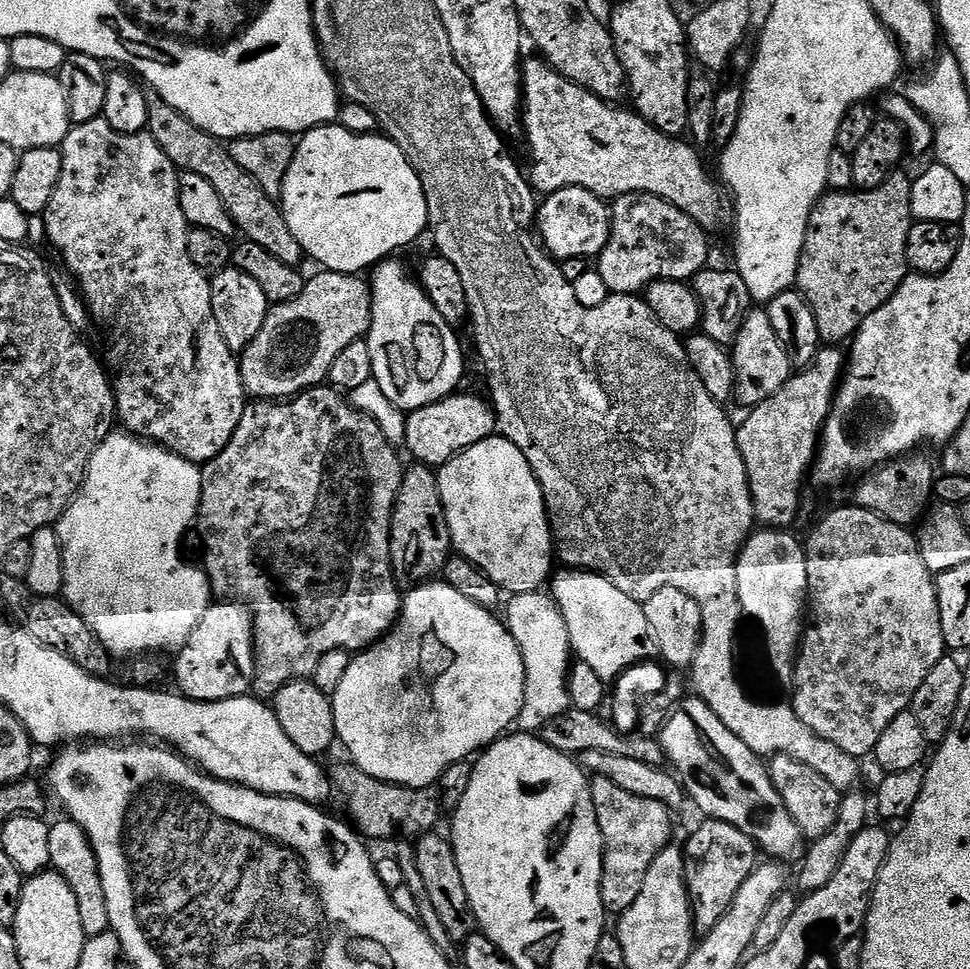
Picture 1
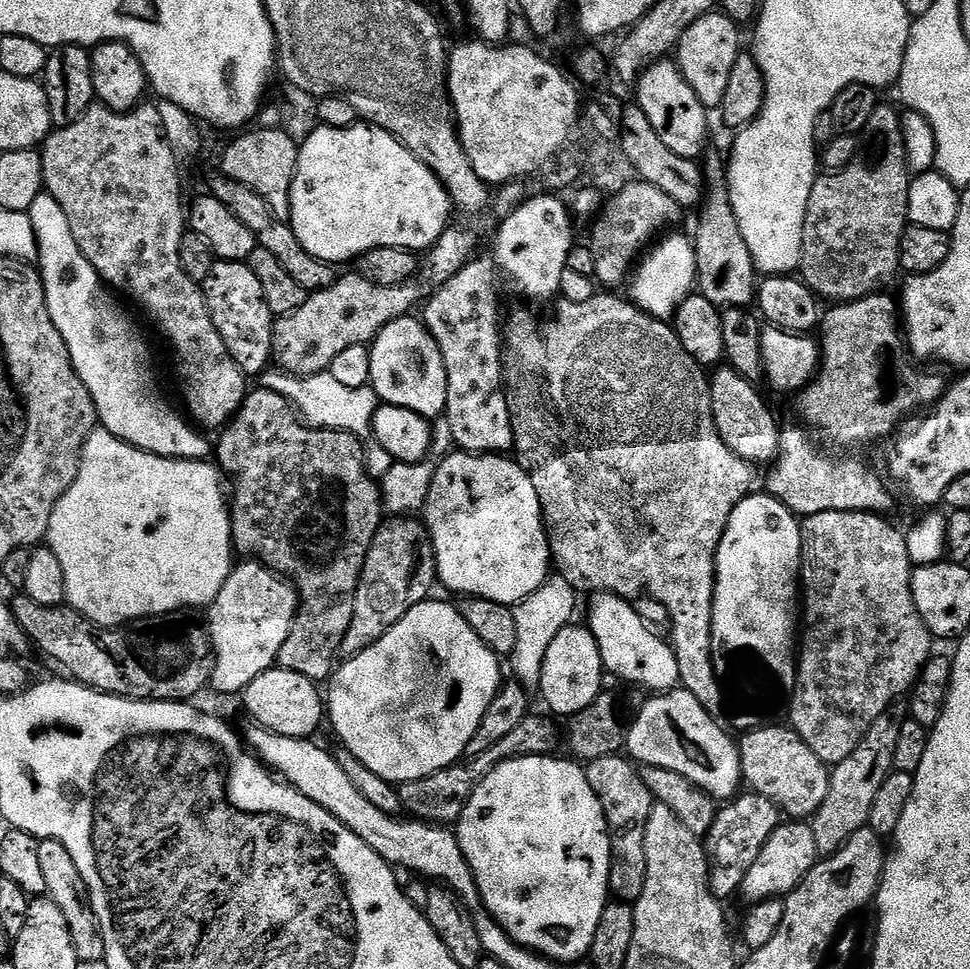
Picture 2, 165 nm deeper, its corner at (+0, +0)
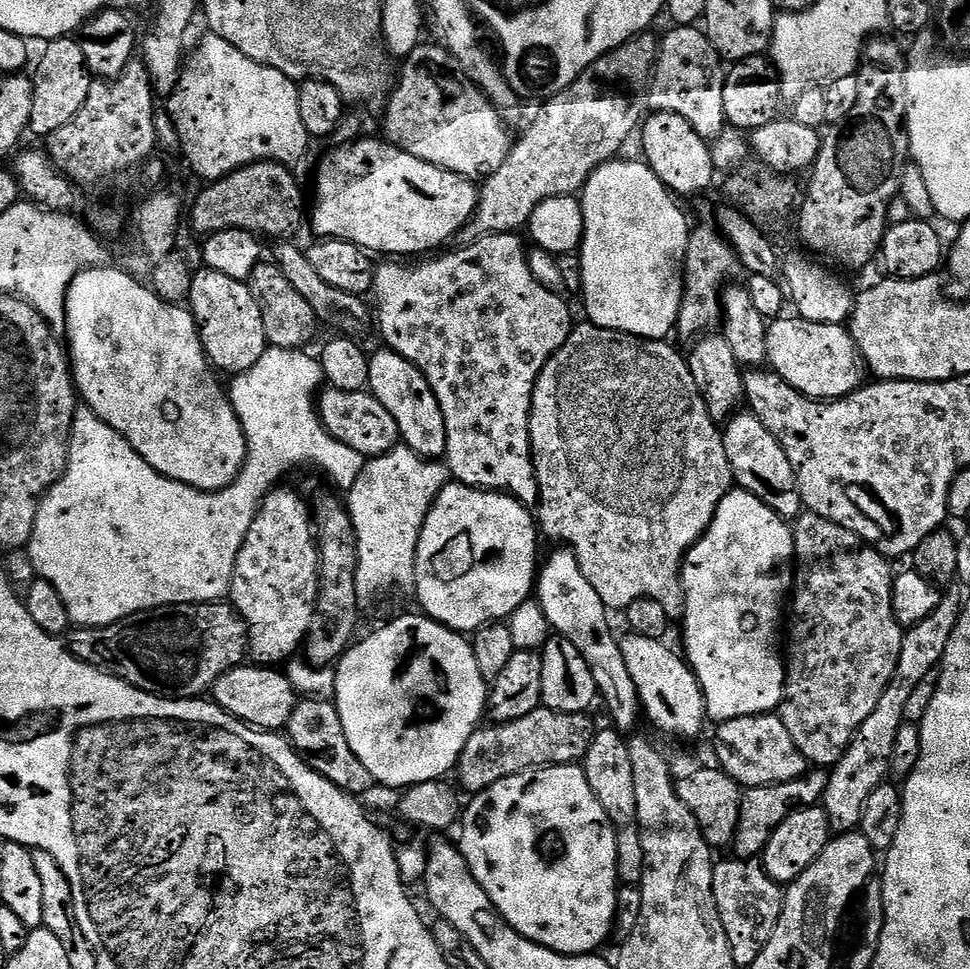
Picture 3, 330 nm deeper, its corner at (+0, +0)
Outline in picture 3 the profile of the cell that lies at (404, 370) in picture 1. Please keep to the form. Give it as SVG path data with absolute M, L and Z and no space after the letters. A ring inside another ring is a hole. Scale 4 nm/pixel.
M383 351L371 353L367 391L376 396L378 402L390 410L390 418L398 422L403 447L414 450L423 460L440 460L446 450L446 422L438 398L434 398L434 390L430 390L430 382L426 382L418 366L406 362L397 352Z

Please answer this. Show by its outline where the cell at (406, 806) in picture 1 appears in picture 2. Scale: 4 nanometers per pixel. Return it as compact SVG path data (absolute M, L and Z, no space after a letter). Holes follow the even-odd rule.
M530 714L506 734L506 738L500 739L490 750L478 754L478 758L467 758L463 762L451 764L449 768L443 768L435 772L433 776L411 780L399 785L398 791L402 798L404 812L409 817L424 821L425 824L437 826L452 826L459 821L468 805L468 800L474 794L474 790L484 781L486 774L490 774L502 762L522 758L523 756L547 756L557 751L556 747L561 746L561 733L556 733L555 719L547 715L536 716ZM545 716L545 717L544 717ZM552 719L552 720L547 720Z

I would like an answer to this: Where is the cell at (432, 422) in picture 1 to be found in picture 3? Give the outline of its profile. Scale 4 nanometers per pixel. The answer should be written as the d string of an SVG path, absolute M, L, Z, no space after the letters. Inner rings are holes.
M331 386L325 387L318 396L318 411L324 429L331 436L366 458L386 454L401 443L398 422L390 418L390 410L386 410L386 406L382 406L382 402L367 390L343 392Z

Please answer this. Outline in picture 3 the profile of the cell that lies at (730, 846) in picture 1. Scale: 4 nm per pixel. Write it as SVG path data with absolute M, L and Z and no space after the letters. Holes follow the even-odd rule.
M812 770L794 782L744 788L740 797L740 817L736 837L732 839L730 845L731 851L736 851L733 853L742 860L759 857L763 853L766 842L770 842L770 834L778 830L778 826L795 808L815 808L823 801L827 785L828 772Z

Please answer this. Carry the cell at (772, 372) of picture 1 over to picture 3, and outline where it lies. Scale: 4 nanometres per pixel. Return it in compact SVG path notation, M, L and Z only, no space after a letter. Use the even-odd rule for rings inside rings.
M793 318L769 323L766 350L771 371L777 372L794 390L812 400L841 400L861 387L862 361L852 333L844 324L823 324Z

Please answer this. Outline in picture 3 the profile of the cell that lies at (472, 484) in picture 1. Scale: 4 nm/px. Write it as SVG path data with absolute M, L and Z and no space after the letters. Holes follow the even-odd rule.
M449 482L436 495L418 538L414 589L419 611L461 634L475 633L484 624L504 622L533 595L538 575L538 524L527 507L505 492L487 492Z

